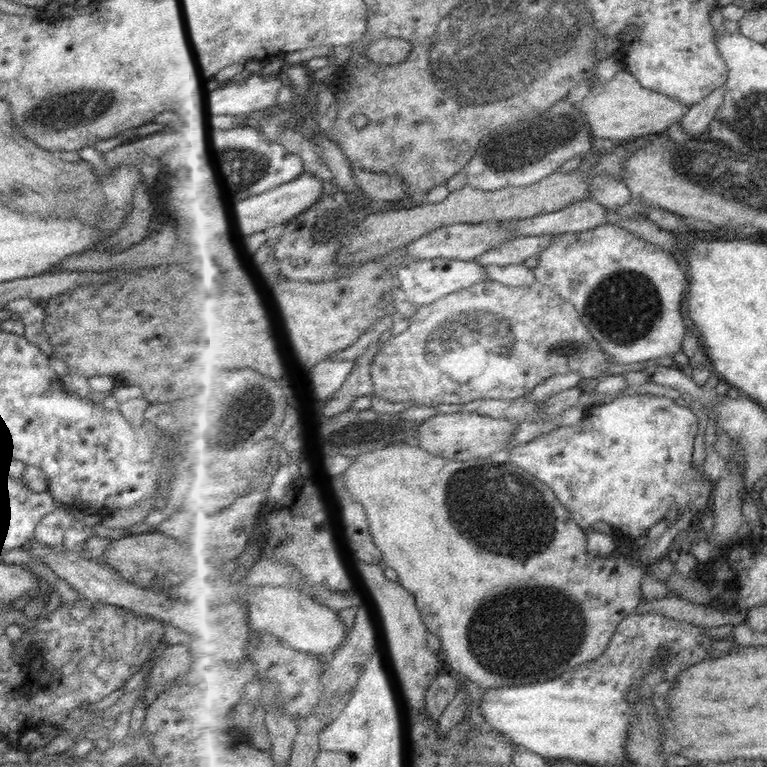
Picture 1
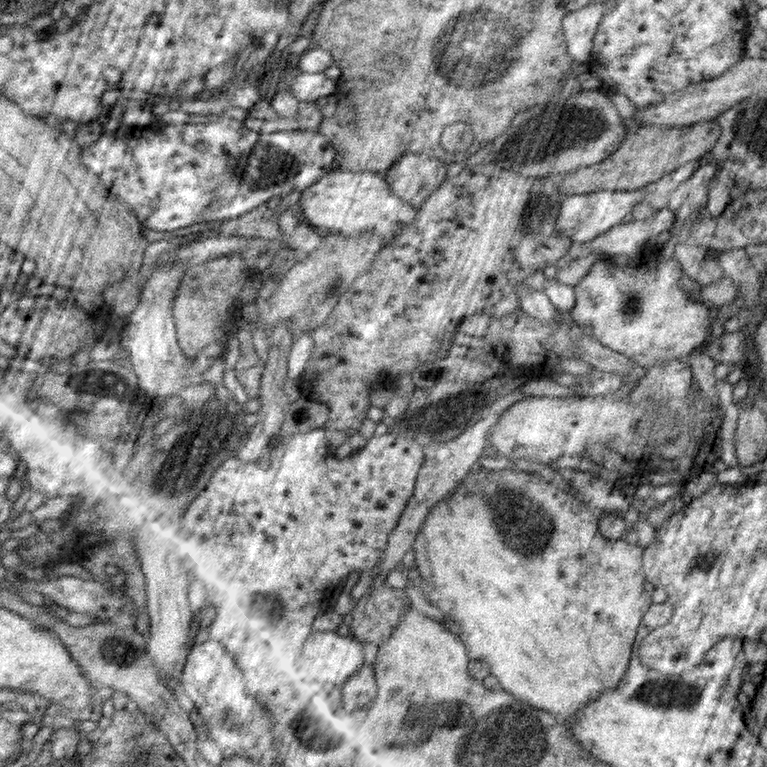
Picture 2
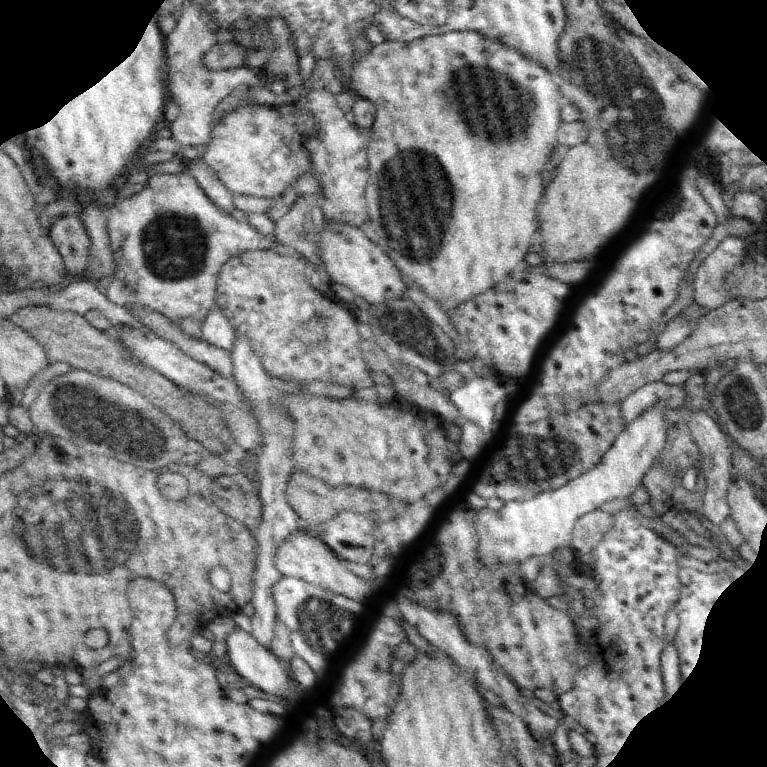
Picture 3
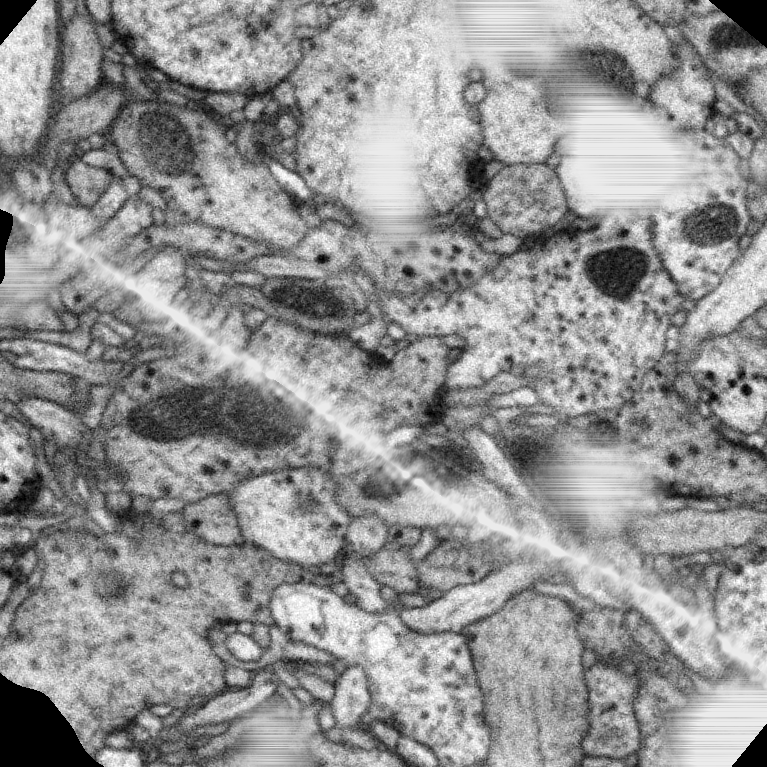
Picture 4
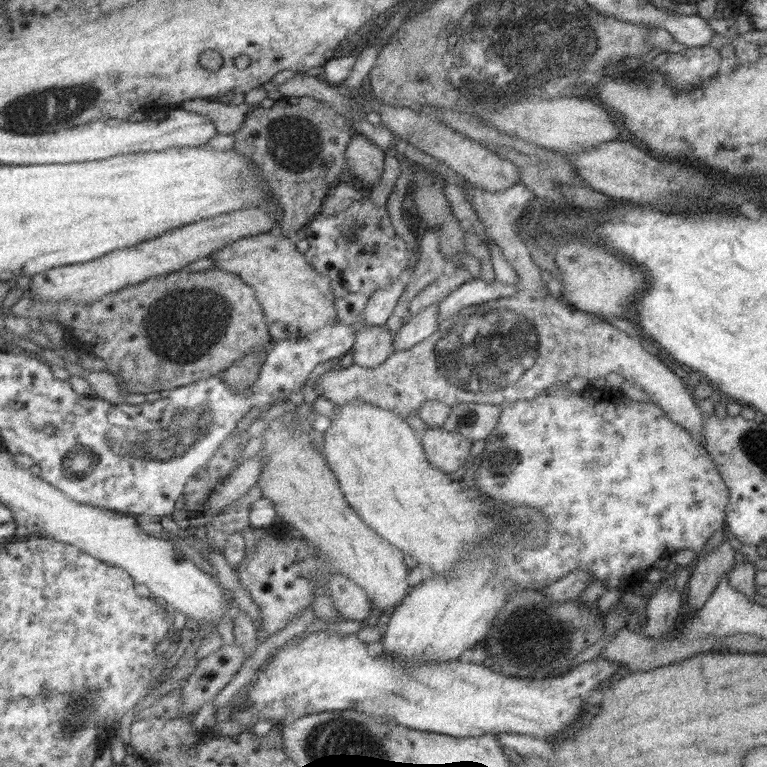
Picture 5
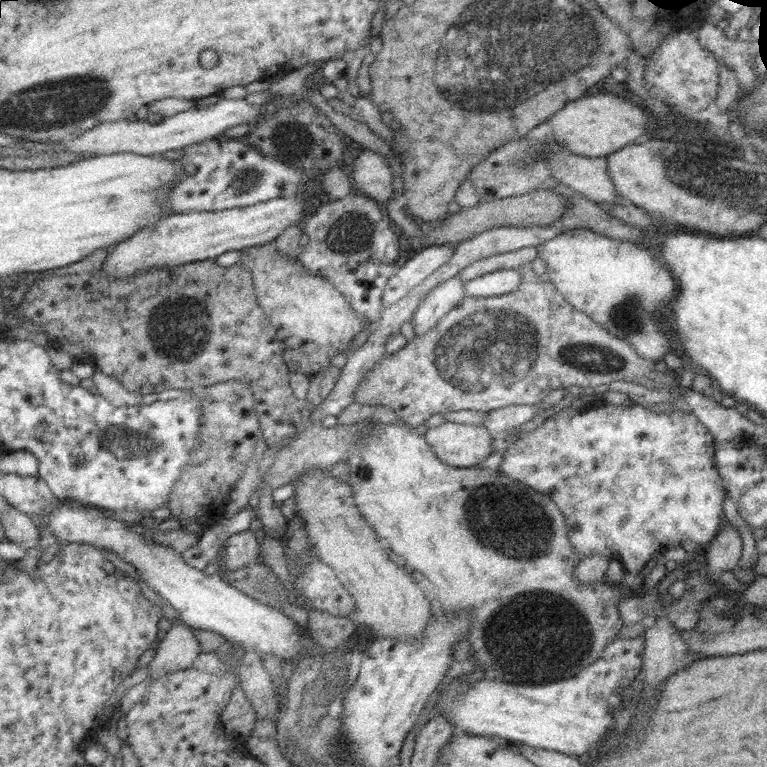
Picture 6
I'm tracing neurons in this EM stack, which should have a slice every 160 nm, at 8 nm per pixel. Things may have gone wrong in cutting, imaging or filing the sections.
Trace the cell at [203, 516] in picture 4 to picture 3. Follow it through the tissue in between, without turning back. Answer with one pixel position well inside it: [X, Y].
[234, 495]

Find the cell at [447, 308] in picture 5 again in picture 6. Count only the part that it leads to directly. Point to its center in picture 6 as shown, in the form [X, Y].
[496, 284]

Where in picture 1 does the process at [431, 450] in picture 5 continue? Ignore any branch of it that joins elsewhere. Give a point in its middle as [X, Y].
[462, 437]

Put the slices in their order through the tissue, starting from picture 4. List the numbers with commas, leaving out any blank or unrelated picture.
4, 2, 3, 1, 6, 5

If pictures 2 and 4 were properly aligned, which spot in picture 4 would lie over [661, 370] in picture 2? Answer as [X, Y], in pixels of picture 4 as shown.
[152, 207]

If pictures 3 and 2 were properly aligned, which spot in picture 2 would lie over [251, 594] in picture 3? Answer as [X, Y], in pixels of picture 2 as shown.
[330, 134]

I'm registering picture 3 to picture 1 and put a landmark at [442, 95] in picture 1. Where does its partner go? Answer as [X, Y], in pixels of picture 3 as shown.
[145, 527]

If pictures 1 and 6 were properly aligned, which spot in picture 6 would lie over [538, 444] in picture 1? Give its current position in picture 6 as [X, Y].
[548, 453]

